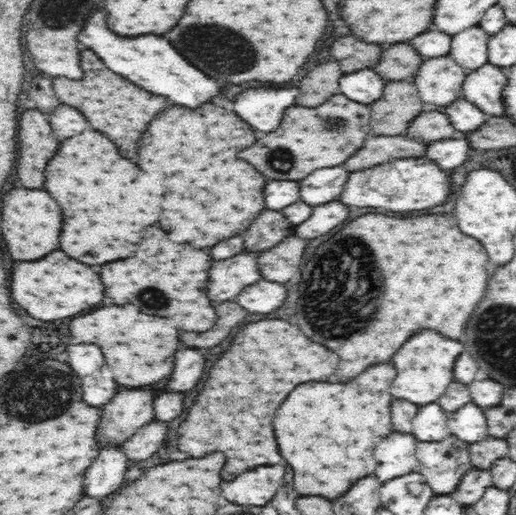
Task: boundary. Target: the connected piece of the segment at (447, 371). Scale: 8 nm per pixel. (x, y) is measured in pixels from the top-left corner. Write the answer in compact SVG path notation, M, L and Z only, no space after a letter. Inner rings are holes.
M430 329L418 331L418 335L412 335L412 339L408 339L408 343L404 343L404 347L400 347L400 351L390 359L398 369L396 381L392 383L392 395L398 399L408 399L417 406L436 402L450 383L454 382L454 361L462 351L464 345L454 339L448 339Z

